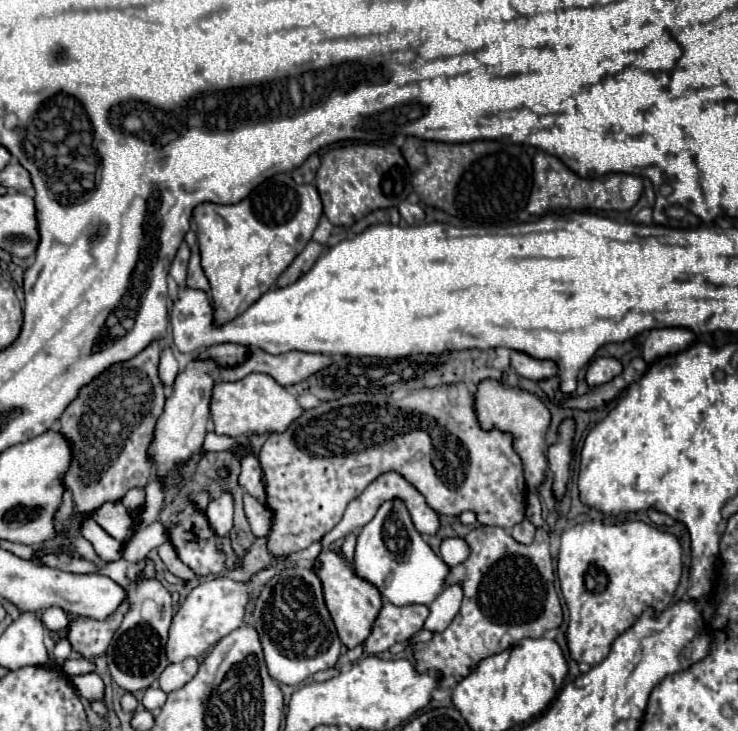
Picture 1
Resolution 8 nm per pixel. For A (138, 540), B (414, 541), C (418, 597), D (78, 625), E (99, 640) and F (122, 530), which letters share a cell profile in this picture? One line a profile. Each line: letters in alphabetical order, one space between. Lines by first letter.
A
B C
D E
F

